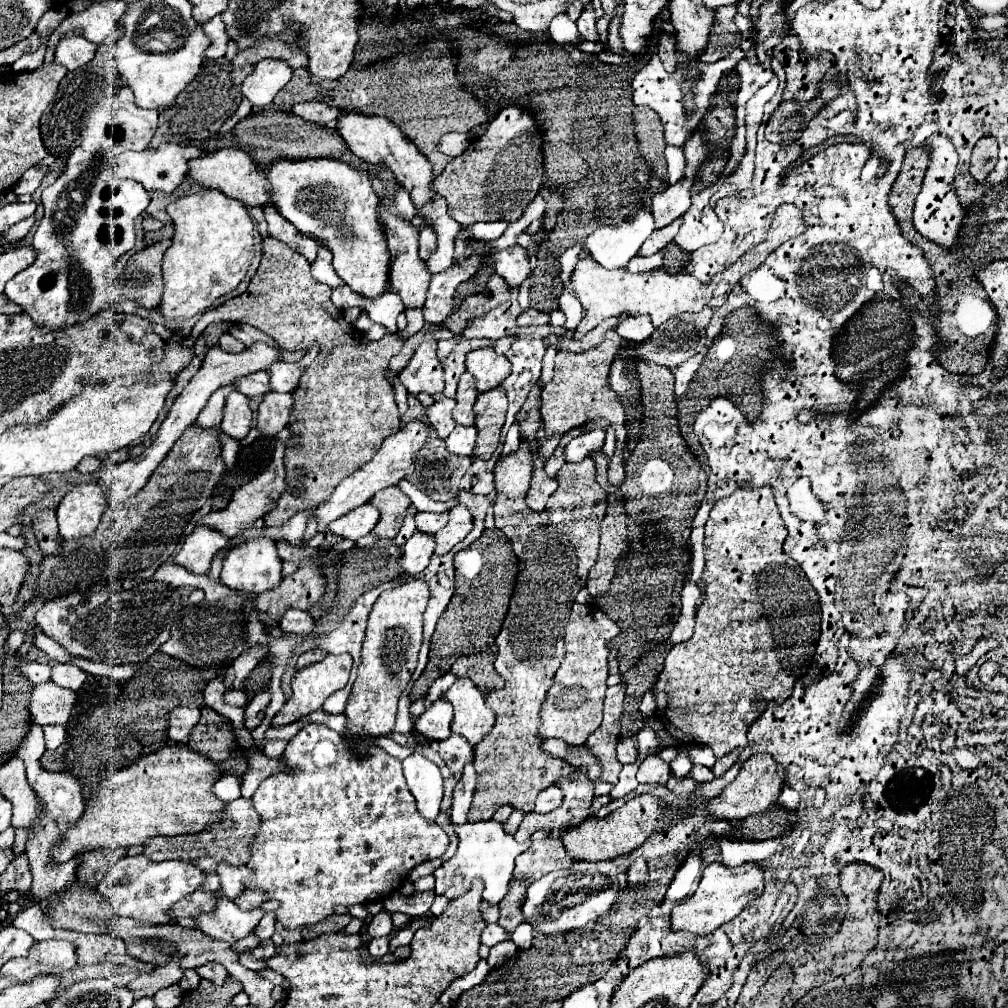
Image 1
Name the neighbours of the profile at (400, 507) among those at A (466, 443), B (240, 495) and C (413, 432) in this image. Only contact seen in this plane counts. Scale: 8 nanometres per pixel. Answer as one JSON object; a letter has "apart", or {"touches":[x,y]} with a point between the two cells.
{"A":"apart","B":"apart","C":{"touches":[381,489]}}

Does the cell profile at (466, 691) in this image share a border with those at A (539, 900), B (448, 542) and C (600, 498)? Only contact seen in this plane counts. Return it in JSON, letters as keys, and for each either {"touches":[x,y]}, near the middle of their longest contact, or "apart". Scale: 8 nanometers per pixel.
{"A":"apart","B":"apart","C":{"touches":[495,718]}}

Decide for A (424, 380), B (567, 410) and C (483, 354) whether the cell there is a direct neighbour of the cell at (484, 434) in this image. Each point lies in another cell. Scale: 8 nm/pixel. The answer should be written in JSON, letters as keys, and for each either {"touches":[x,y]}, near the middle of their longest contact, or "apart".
{"A":"apart","B":"apart","C":{"touches":[490,389]}}

